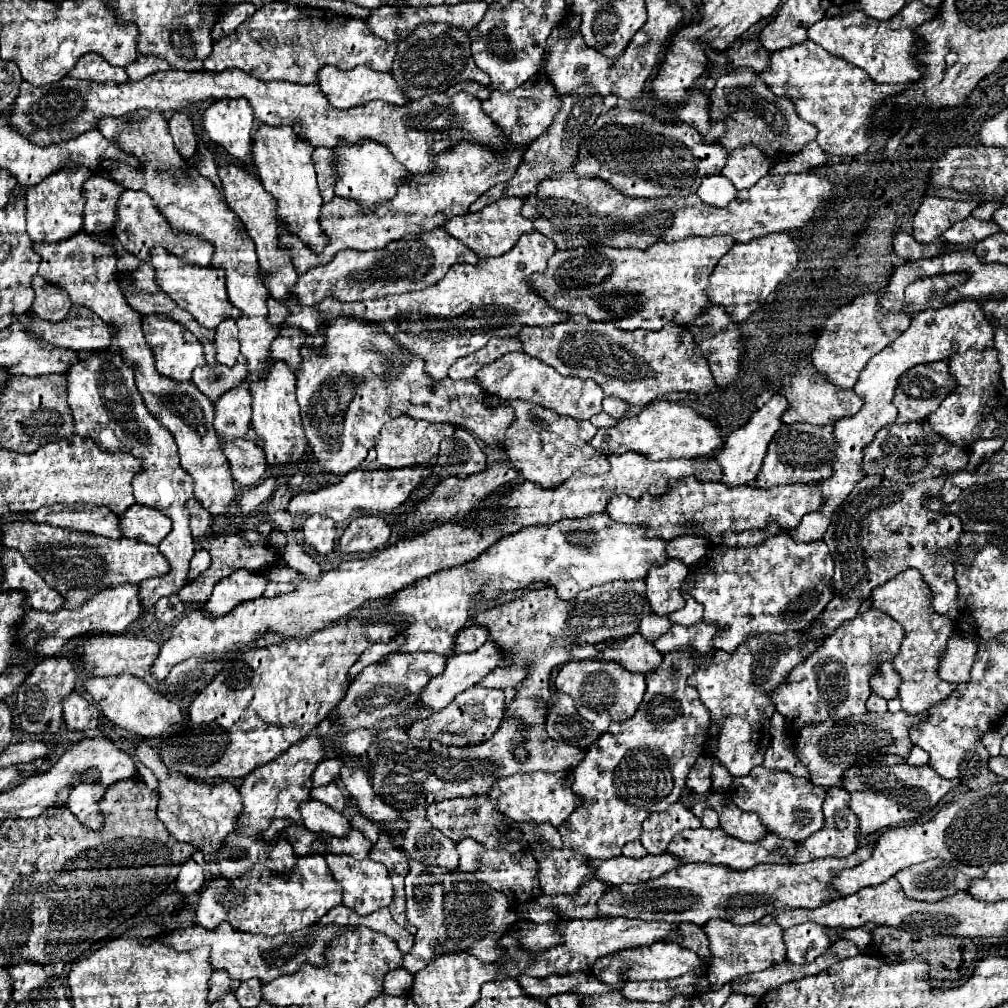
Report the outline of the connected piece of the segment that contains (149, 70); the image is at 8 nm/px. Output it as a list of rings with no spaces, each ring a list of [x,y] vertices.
[[[147,54],[147,56],[139,56],[133,64],[129,64],[129,66],[125,68],[125,72],[127,72],[129,80],[141,80],[141,78],[147,78],[149,74],[153,74],[153,72],[169,70],[169,68],[171,68],[171,66],[167,64],[167,60],[161,60],[161,58],[157,58],[157,56]]]

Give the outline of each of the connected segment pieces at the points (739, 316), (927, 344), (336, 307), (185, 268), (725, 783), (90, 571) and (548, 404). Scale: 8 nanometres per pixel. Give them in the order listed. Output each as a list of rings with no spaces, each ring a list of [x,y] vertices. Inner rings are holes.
[[[775,232],[761,236],[749,244],[735,244],[715,266],[709,278],[709,296],[713,304],[725,308],[727,316],[733,322],[743,322],[749,318],[751,312],[759,310],[769,294],[787,278],[799,262],[799,242],[789,232]]]
[[[959,300],[953,304],[947,304],[937,310],[923,310],[921,314],[911,316],[911,326],[889,346],[885,346],[877,356],[869,360],[865,370],[859,374],[859,380],[855,384],[857,396],[863,398],[863,408],[853,416],[853,418],[843,418],[835,424],[835,458],[833,458],[833,476],[821,482],[823,498],[825,504],[819,512],[805,514],[803,520],[795,530],[787,530],[797,542],[811,542],[823,538],[833,510],[849,496],[853,486],[863,478],[863,468],[861,468],[861,458],[863,458],[863,448],[875,438],[877,430],[883,426],[895,422],[897,408],[893,406],[893,394],[897,388],[899,376],[917,366],[917,364],[927,364],[927,362],[937,362],[937,360],[947,360],[953,352],[965,352],[967,348],[983,350],[993,346],[993,326],[985,320],[981,306],[975,300]]]
[[[531,232],[519,238],[513,250],[497,258],[485,258],[477,264],[457,264],[429,290],[409,292],[399,296],[385,296],[375,300],[339,302],[327,298],[317,304],[323,320],[339,314],[361,318],[379,324],[387,334],[397,338],[405,350],[425,360],[425,370],[433,380],[447,376],[449,366],[489,342],[489,336],[517,336],[523,326],[549,328],[567,320],[565,312],[553,310],[529,286],[533,274],[545,274],[547,260],[557,252],[551,238],[541,232]]]
[[[155,246],[151,250],[151,266],[157,272],[157,284],[161,290],[183,310],[187,310],[201,326],[205,328],[217,328],[223,320],[233,318],[237,320],[241,316],[241,310],[233,308],[233,304],[227,298],[225,290],[225,270],[217,268],[201,268],[201,266],[189,266],[181,262],[181,258],[169,254],[165,248]]]
[[[715,760],[715,766],[713,766],[713,790],[715,792],[725,792],[729,788],[731,780],[733,778],[727,774],[727,770],[723,766],[719,766],[717,760]]]
[[[11,522],[3,524],[3,544],[19,550],[35,572],[73,572],[75,586],[63,593],[63,608],[70,610],[85,604],[89,598],[93,598],[93,594],[97,594],[97,590],[119,584],[139,584],[141,580],[169,572],[169,562],[157,546],[133,538],[113,540],[89,532],[55,528],[49,524]]]
[[[509,352],[497,358],[497,362],[485,364],[481,370],[477,370],[479,386],[497,396],[501,402],[509,400],[527,400],[531,404],[539,404],[543,408],[555,410],[557,414],[571,416],[575,420],[589,420],[591,416],[601,412],[601,402],[603,402],[603,390],[597,386],[593,380],[581,380],[581,378],[571,378],[571,376],[561,376],[555,368],[547,366],[539,358],[533,358],[525,352]]]

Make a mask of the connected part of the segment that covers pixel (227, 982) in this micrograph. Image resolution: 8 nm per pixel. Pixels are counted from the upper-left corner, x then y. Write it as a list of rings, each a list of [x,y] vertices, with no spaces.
[[[223,970],[221,972],[215,972],[211,976],[211,990],[209,990],[209,1002],[215,1002],[217,998],[221,998],[221,994],[227,994],[229,990],[233,990],[237,984],[229,978],[229,974],[225,974]]]

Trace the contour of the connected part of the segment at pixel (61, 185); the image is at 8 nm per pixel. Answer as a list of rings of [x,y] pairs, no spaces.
[[[63,168],[43,182],[27,188],[27,234],[33,242],[61,242],[83,228],[83,184],[89,180],[89,168]]]

